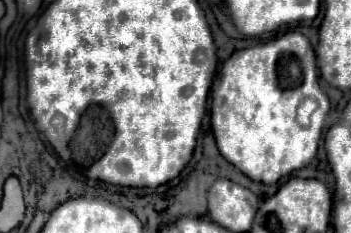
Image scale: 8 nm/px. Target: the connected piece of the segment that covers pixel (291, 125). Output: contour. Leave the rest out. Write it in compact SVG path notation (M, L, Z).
M287 32L267 44L233 52L211 87L211 128L219 152L261 184L275 184L315 158L327 112L329 98L319 86L315 52L307 36L299 32Z

